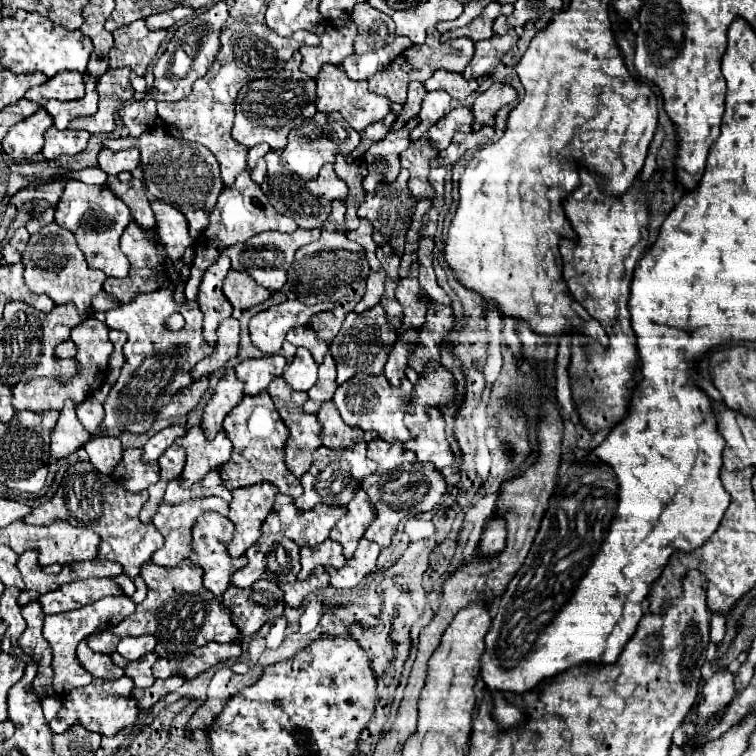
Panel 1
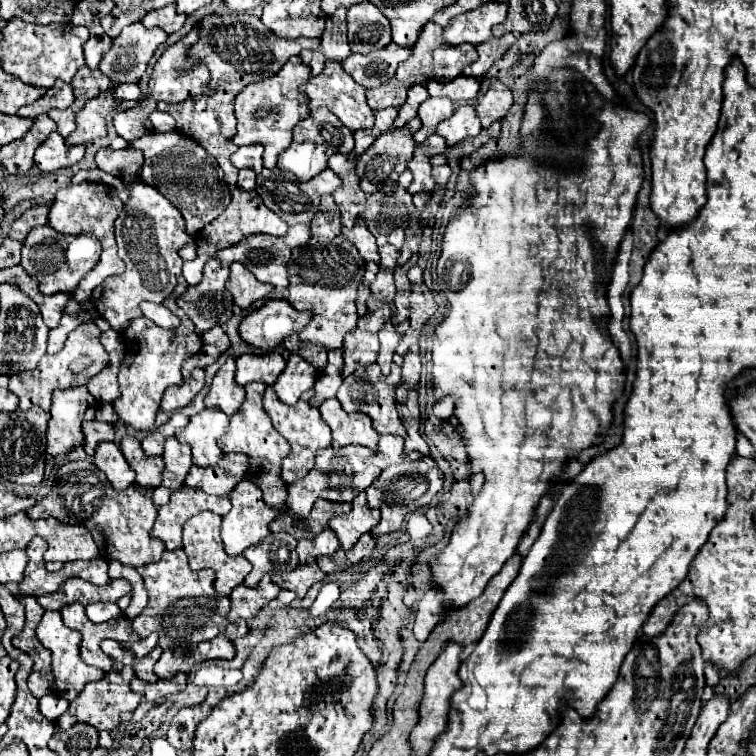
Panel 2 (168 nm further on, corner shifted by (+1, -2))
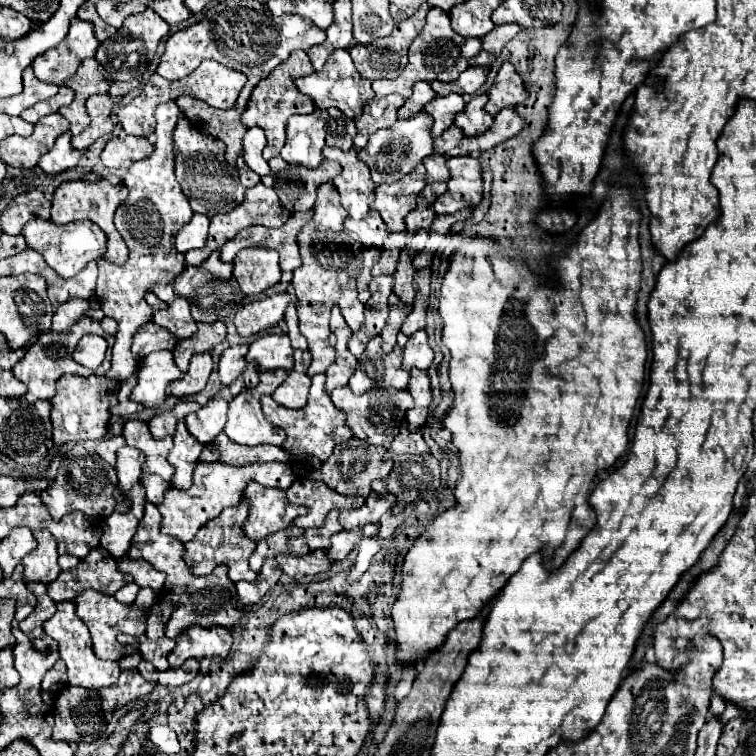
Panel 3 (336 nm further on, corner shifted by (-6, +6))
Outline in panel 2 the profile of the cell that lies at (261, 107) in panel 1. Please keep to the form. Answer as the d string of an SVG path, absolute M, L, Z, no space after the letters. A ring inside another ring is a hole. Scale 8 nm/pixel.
M292 56L286 66L262 82L248 84L238 96L236 96L236 118L238 118L238 132L234 136L234 142L238 146L242 144L262 144L264 146L264 168L276 168L276 158L280 152L284 152L286 146L292 142L292 128L304 120L308 110L308 98L298 90L304 82L308 82L311 72L308 66L298 58Z

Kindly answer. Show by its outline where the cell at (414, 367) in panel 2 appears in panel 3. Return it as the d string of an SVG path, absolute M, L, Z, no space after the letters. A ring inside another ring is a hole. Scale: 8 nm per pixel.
M419 330L413 336L409 336L403 352L405 352L405 358L403 358L403 368L405 370L411 370L411 368L427 370L433 362L433 350L427 344L425 330Z

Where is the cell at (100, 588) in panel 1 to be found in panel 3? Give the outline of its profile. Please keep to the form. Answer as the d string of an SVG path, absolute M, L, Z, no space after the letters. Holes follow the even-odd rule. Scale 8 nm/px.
M95 548L85 560L81 560L77 568L63 570L59 578L47 586L47 594L55 602L73 600L89 588L113 596L129 582L133 582L133 578L119 572L117 562L111 558L111 554L103 548Z

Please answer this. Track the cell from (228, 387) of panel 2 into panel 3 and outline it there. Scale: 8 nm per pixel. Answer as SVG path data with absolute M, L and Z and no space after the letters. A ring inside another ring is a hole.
M231 346L221 354L219 362L219 380L223 386L229 386L233 380L243 378L245 388L253 388L259 382L259 372L245 362L247 346Z

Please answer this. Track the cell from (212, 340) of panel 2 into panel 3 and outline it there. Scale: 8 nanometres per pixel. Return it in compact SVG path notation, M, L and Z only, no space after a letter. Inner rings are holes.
M199 322L197 324L197 332L193 334L193 338L187 338L183 342L177 342L173 354L175 354L175 362L177 366L187 372L189 368L189 358L193 354L199 354L199 352L209 352L213 350L219 342L225 340L227 336L227 328L223 322L213 322L213 324L205 324L205 322Z

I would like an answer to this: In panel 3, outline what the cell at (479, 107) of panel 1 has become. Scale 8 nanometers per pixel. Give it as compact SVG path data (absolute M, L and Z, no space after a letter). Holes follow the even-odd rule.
M505 62L499 68L493 86L489 88L489 102L487 102L485 110L491 116L495 116L503 108L515 108L525 98L527 98L527 90L523 86L523 80L515 72L515 68L509 62Z

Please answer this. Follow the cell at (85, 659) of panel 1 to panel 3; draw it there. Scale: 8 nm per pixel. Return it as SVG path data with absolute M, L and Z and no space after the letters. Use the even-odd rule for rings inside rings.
M85 590L83 594L79 594L75 598L75 610L77 610L77 616L87 624L87 628L91 632L91 638L93 638L93 652L101 660L119 660L119 658L129 654L129 648L121 646L117 642L119 634L139 637L144 635L146 631L147 614L141 608L137 608L135 604L121 604L113 596L99 594L95 590Z

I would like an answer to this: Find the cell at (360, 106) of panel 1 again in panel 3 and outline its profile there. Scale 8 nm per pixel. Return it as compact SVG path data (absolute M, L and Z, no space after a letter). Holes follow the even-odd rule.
M337 50L335 54L331 54L329 62L323 66L321 72L313 72L309 76L297 78L295 86L299 88L299 92L311 96L317 108L335 106L335 108L343 110L343 114L347 114L349 118L355 118L355 116L363 114L363 106L369 100L373 100L373 96L375 96L373 88L371 88L371 82L359 76L359 72L355 70L353 60L351 60L351 56L349 56L347 50Z

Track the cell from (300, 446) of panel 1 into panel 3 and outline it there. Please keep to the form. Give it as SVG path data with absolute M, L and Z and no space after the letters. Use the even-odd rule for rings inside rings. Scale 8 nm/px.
M319 373L312 378L309 402L307 402L307 406L311 406L311 414L307 412L307 408L299 408L299 410L285 408L285 406L277 404L271 396L263 396L263 400L261 400L265 418L287 432L287 440L285 440L283 448L285 448L285 452L289 452L289 456L293 460L303 460L305 456L315 456L317 460L323 462L331 454L335 444L351 438L351 430L347 430L347 426L343 426L343 412L333 406L329 394L323 390L325 377L324 373Z

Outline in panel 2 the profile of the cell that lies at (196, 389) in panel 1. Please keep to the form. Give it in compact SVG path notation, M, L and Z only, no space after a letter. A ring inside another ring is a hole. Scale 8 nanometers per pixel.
M196 368L194 374L184 380L180 386L170 386L164 396L162 396L162 410L164 412L174 412L174 410L180 410L184 406L188 406L194 396L202 390L204 386L204 370L202 368Z

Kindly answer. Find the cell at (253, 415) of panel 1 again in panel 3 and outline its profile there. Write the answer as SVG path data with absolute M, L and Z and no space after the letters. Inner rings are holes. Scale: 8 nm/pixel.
M269 370L267 374L261 374L259 376L259 384L251 390L243 390L235 400L231 400L231 406L229 406L229 414L227 414L227 428L225 428L225 434L233 440L233 442L239 442L239 444L247 444L247 446L255 446L255 444L275 444L275 446L281 446L285 440L287 440L287 434L283 428L271 424L265 420L263 416L263 410L261 410L261 396L263 394L271 394L275 392L275 388L287 378L287 372L285 370Z

